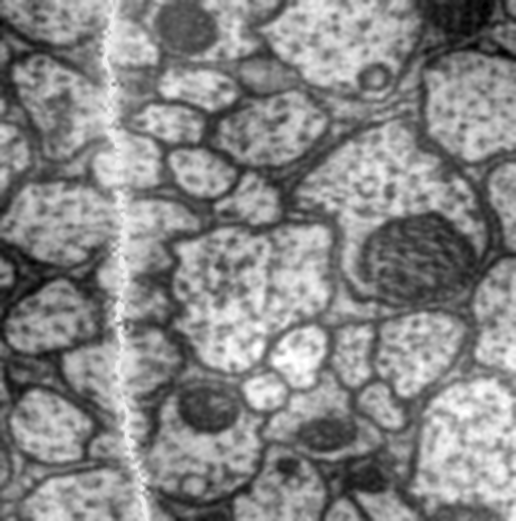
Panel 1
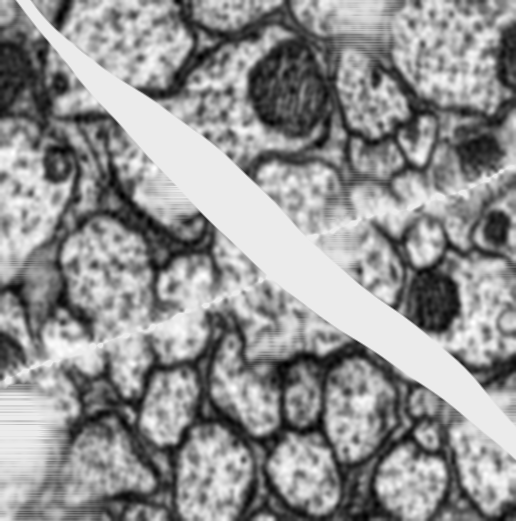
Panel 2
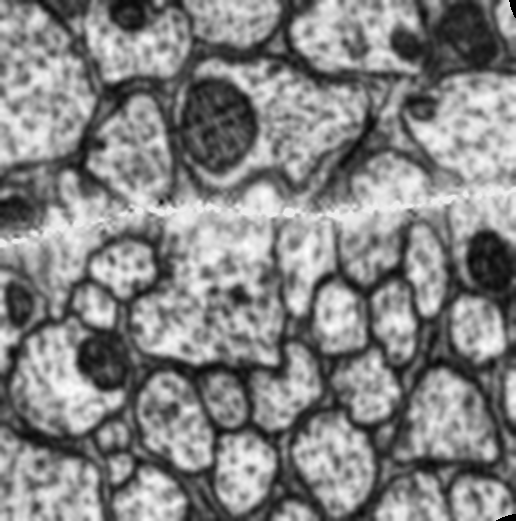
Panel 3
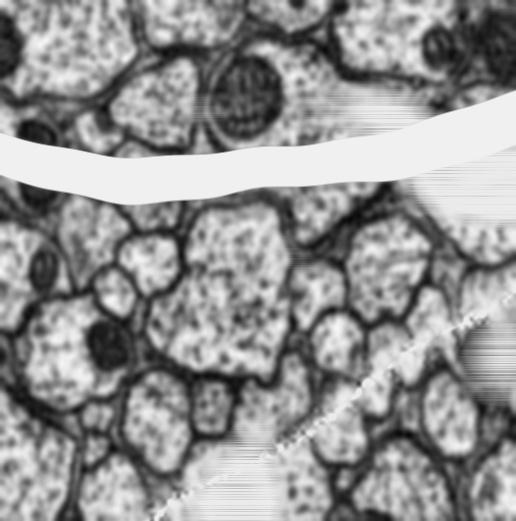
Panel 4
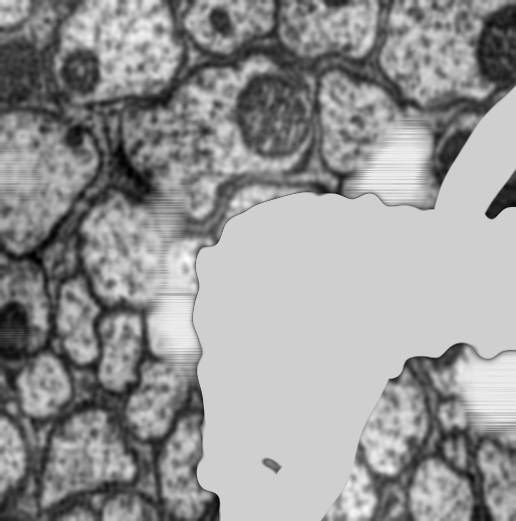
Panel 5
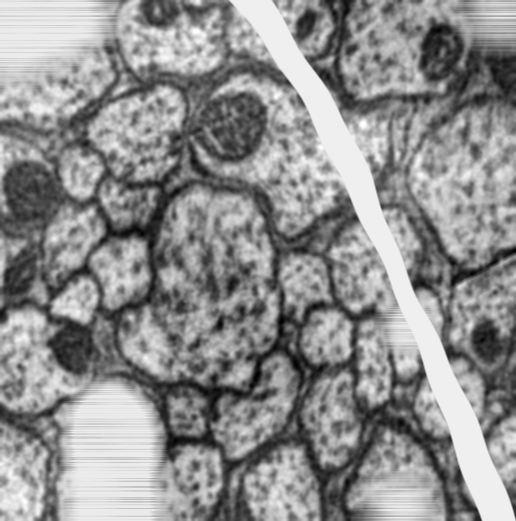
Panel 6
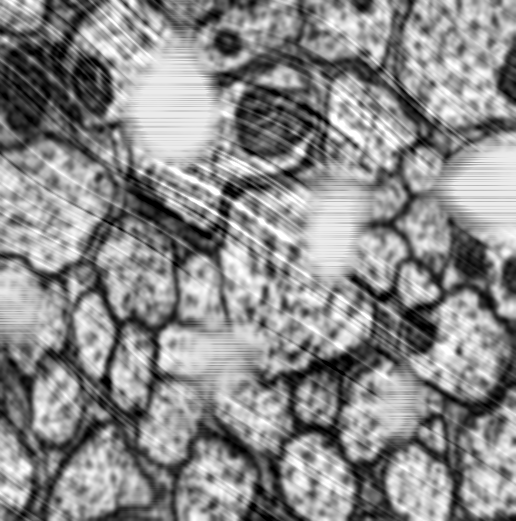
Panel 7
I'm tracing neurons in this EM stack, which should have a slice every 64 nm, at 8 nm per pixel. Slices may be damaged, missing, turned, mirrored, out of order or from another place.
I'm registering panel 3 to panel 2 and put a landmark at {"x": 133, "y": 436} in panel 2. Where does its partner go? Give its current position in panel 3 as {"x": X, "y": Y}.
{"x": 409, "y": 399}

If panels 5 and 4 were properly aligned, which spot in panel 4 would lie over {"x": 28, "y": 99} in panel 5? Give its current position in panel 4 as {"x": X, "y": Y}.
{"x": 486, "y": 76}

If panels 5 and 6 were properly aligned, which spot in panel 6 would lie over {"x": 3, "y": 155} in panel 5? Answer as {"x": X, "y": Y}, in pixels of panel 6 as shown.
{"x": 507, "y": 162}

